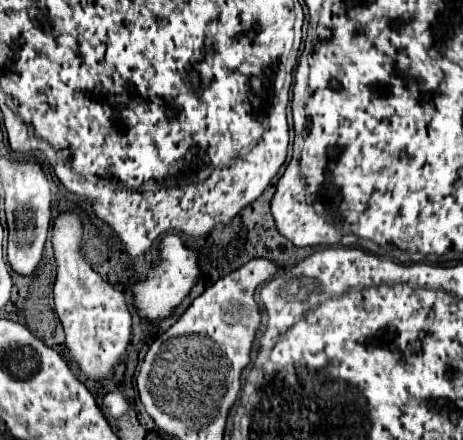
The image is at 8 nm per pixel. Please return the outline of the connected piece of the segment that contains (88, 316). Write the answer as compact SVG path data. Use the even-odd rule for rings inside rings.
M60 212L52 224L52 246L56 258L54 302L66 332L70 356L90 378L104 378L126 354L132 332L132 316L124 294L104 282L82 256L82 218L76 212Z

